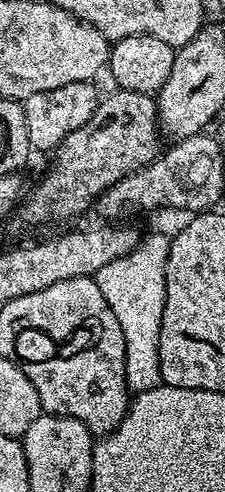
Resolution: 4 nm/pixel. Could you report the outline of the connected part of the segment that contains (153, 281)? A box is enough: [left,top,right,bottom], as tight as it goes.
[93,232,171,394]

